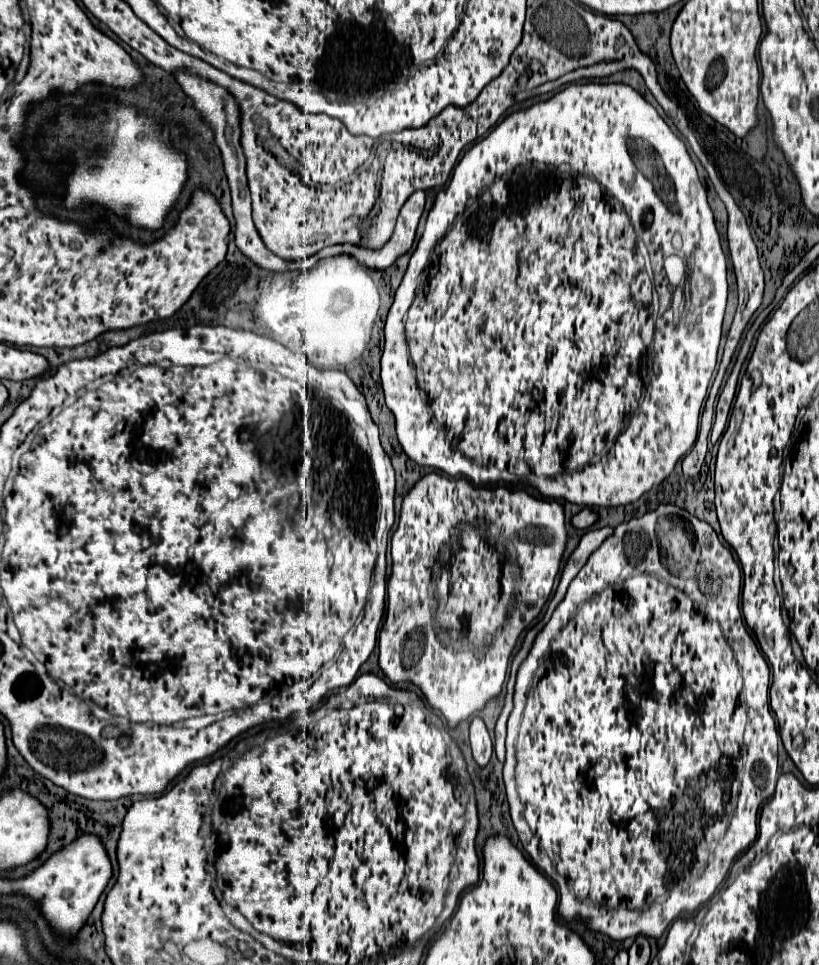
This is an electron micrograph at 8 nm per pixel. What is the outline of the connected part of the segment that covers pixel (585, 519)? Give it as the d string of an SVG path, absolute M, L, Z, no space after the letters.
M583 508L579 514L575 514L573 516L573 520L571 520L571 524L575 526L575 528L589 528L591 524L595 524L597 522L597 512L595 510L591 510L591 508Z

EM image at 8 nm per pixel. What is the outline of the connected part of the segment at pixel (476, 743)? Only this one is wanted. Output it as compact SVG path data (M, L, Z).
M481 718L471 720L471 750L473 750L473 758L477 766L485 768L493 754L493 742Z

